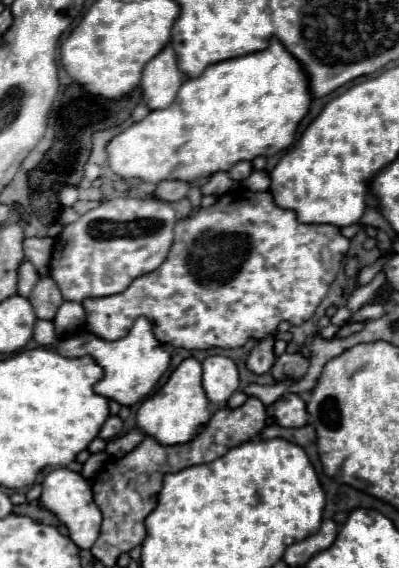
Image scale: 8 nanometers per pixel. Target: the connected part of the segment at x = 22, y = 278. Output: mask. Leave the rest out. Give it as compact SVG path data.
M25 260L21 264L21 268L19 268L19 288L17 288L17 294L23 296L23 298L27 298L35 284L37 284L37 270L33 268L31 262Z

